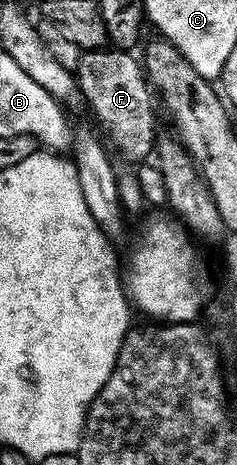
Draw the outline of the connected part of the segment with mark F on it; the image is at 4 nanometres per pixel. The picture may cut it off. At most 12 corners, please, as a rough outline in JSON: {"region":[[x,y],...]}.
{"region":[[81,53],[74,71],[111,149],[140,164],[158,141],[141,59]]}

